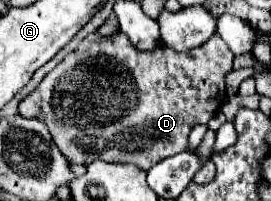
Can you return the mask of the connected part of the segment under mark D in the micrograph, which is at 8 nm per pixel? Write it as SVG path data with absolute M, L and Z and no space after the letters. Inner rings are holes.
M91 33L19 103L19 115L45 121L53 143L69 163L89 165L95 159L103 159L109 163L133 163L147 171L165 157L187 149L191 129L197 123L207 123L221 107L225 75L231 69L233 53L217 35L197 49L177 53L165 45L155 51L139 51L123 33L105 39L99 33ZM129 89L137 91L135 103L123 109L113 107L113 95L121 97Z

